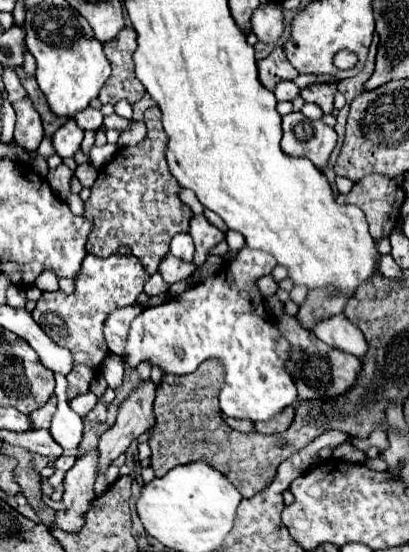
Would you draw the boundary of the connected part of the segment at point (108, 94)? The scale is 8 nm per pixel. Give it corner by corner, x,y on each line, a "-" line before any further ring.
124,27
112,41
104,43
104,55
112,65
112,75
100,89
100,101
116,105
120,99
136,103
146,93
144,85
134,75
132,55
136,51
136,31

